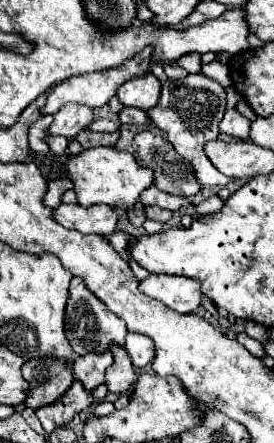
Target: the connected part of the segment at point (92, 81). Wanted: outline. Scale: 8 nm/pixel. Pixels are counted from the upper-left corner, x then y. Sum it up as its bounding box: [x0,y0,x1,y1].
[39,47,151,115]

